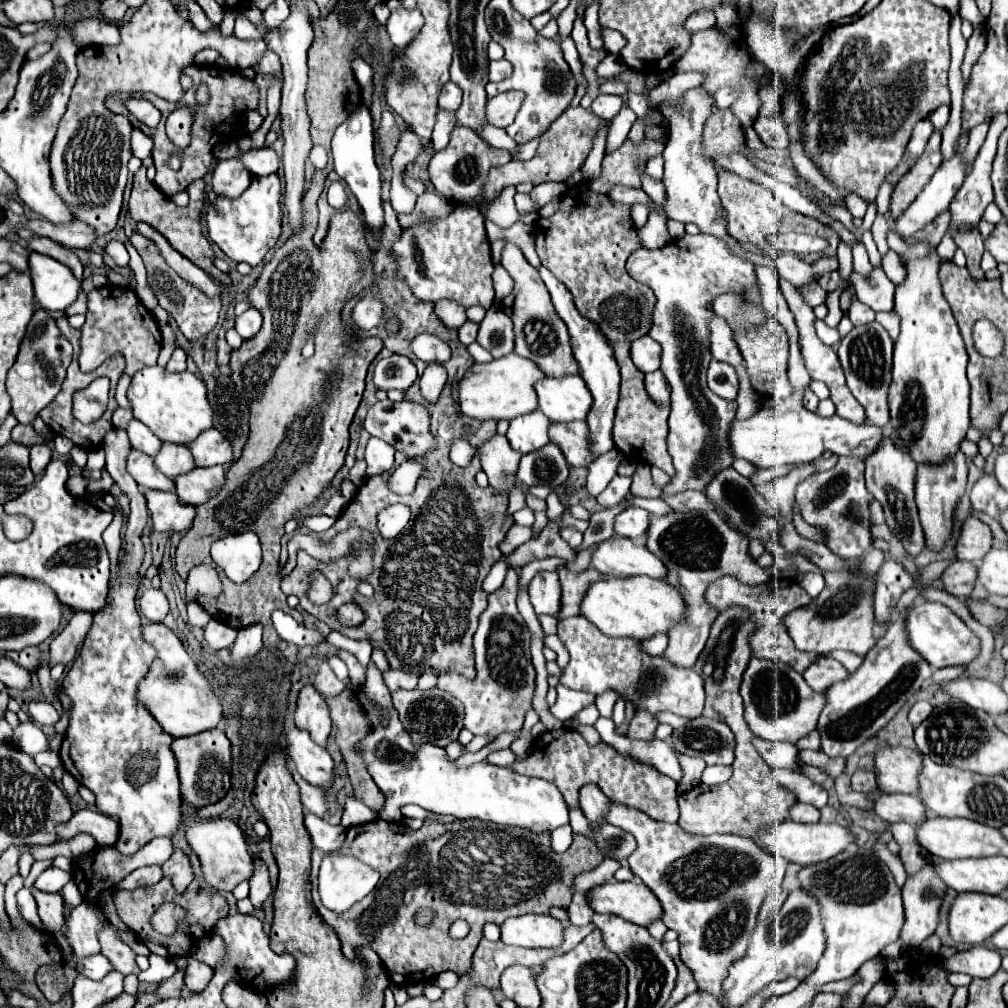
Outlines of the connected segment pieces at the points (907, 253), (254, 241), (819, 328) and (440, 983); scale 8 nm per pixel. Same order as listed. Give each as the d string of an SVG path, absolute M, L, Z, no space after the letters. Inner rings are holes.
M889 232L889 238L887 238L887 244L889 248L899 254L901 254L901 262L905 262L907 269L907 277L897 288L895 288L895 310L901 318L901 334L895 342L895 354L893 354L893 380L891 380L891 386L889 386L889 410L891 410L891 440L897 448L903 448L903 452L907 452L917 464L943 464L947 460L951 460L951 456L955 456L955 452L959 450L959 444L963 442L967 430L969 430L969 382L967 382L967 376L965 376L965 366L967 366L967 352L965 352L965 344L963 344L963 338L959 334L959 328L955 324L955 318L951 314L951 308L947 304L947 300L943 298L943 292L941 292L941 282L939 282L939 256L935 252L935 248L929 244L929 242L917 242L917 244L901 244L901 240Z
M277 174L271 176L253 176L251 186L235 200L217 198L215 206L219 212L209 208L207 228L209 238L235 262L247 262L257 266L265 254L277 244L281 236L281 180Z
M815 320L815 332L817 332L819 340L823 340L823 342L829 344L829 346L833 346L833 344L837 344L837 342L841 340L839 332L833 330L833 328L829 328L823 320Z
M453 971L441 972L434 978L434 983L442 990L453 988L459 980L459 976Z

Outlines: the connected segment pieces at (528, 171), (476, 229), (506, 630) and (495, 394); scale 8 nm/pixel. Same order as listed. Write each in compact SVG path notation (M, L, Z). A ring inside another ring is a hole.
M581 106L567 108L563 112L563 116L559 116L551 124L551 128L541 136L541 144L537 148L535 158L531 158L527 162L509 162L505 166L493 168L489 174L489 180L483 188L483 196L467 206L477 206L485 200L493 200L501 192L501 188L507 184L531 182L537 186L543 182L567 182L571 178L571 156L589 156L589 152L593 148L593 138L601 124L603 124L603 120L595 118L595 114L591 110L583 110Z
M457 206L435 224L405 230L393 246L393 256L401 266L401 276L419 300L453 298L465 308L477 304L485 310L493 302L491 246L485 234L485 220L477 208Z
M509 568L503 586L489 596L489 606L479 618L479 628L473 636L475 670L477 670L475 680L469 682L463 676L445 674L445 676L439 676L439 684L437 684L441 690L449 692L453 698L457 698L465 706L465 728L469 732L473 732L475 736L489 736L491 740L495 740L503 732L521 730L525 714L527 714L527 710L531 710L531 698L535 692L535 668L531 664L531 652L529 652L531 632L529 632L529 628L527 628L527 624L525 624L525 620L519 614L517 604L515 604L517 590L519 590L517 580L519 580L519 574L515 572L514 568Z
M515 352L493 360L489 364L473 364L471 370L459 382L459 408L465 416L477 420L511 420L515 416L529 414L537 410L535 382L545 374L541 368Z

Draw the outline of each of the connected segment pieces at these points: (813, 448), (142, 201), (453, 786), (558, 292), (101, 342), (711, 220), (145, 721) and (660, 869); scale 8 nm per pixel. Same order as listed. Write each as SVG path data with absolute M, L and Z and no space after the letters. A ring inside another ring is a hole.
M757 266L757 278L759 278L759 290L763 294L763 306L771 312L775 312L775 318L781 322L789 336L789 346L791 346L791 358L789 358L789 380L793 384L794 393L785 398L777 400L771 408L761 408L755 412L755 416L739 420L735 418L731 422L731 452L735 458L743 458L751 462L757 468L775 468L783 464L803 464L811 462L821 456L823 450L831 450L833 454L839 456L855 456L859 460L865 460L879 448L879 440L883 440L883 430L873 424L853 424L849 420L839 418L837 414L833 418L821 418L815 412L809 412L803 408L803 394L809 386L811 378L805 370L803 364L803 354L799 348L799 328L795 324L793 312L789 310L783 294L779 292L777 284L777 274L773 268L761 268Z
M141 166L137 172L135 172L135 180L133 180L133 190L131 190L131 198L129 198L129 214L133 220L137 222L145 222L145 224L151 224L157 232L161 232L167 242L183 256L191 258L195 266L203 268L205 272L209 272L209 275L217 279L221 284L225 286L231 286L231 280L227 274L223 274L221 270L217 270L213 260L215 258L215 252L212 244L205 238L202 232L201 226L201 213L203 210L203 202L205 202L205 180L197 180L189 186L189 206L187 208L179 208L175 206L163 192L159 192L159 188L147 180L145 176L145 166Z
M371 664L366 675L362 694L357 694L357 699L365 713L369 730L367 736L357 744L357 750L361 752L365 768L371 774L373 782L385 794L385 806L379 812L383 820L399 822L399 808L403 804L417 804L435 814L451 814L455 818L479 818L495 824L529 828L533 832L551 832L569 822L569 810L565 800L561 798L561 792L555 784L547 780L527 778L513 772L511 768L499 768L489 762L479 762L469 768L457 768L439 746L423 744L421 748L415 748L411 736L405 732L403 724L397 718L391 702L391 692L387 690L379 668ZM364 696L378 710L378 719L371 718L371 714L367 712L363 704ZM380 718L389 720L387 728L381 726Z
M541 265L537 270L540 277L543 278L543 282L545 282L557 314L561 316L561 320L569 328L571 348L573 348L575 360L579 362L581 378L587 382L587 388L591 392L591 396L593 396L593 408L591 408L591 412L587 416L589 440L591 440L593 454L601 456L601 454L609 452L615 446L611 430L613 430L613 418L615 418L615 408L617 408L617 398L619 398L619 366L615 362L613 348L611 348L611 344L607 344L607 338L599 332L599 326L595 326L591 320L587 320L585 316L581 316L577 312L577 308L573 304L573 297L567 288L544 266Z
M103 286L89 292L89 310L87 322L81 328L81 354L79 364L83 372L91 372L99 368L105 358L113 354L123 354L127 360L127 376L133 376L137 370L145 366L155 366L157 356L161 350L161 330L151 312L139 302L133 290L117 288L117 286Z
M703 86L687 90L679 100L673 104L667 104L661 108L667 124L669 124L669 136L667 136L667 146L663 150L663 160L665 160L665 176L663 184L667 190L667 200L663 208L667 210L669 218L679 220L683 224L693 222L699 226L703 234L711 234L727 244L735 256L743 256L751 264L763 264L763 266L773 266L773 260L767 256L759 256L753 252L747 252L735 242L729 232L727 232L727 214L723 212L723 206L719 204L717 196L717 170L715 164L707 158L701 156L701 132L703 124L711 114L713 106L713 96L705 92Z
M107 432L103 448L107 454L105 468L115 484L129 496L131 514L127 520L119 576L113 580L107 606L95 614L87 640L65 676L63 692L73 700L73 708L61 758L65 770L95 794L97 810L117 818L119 838L115 848L119 848L121 854L135 854L149 840L159 836L171 838L177 832L181 824L181 796L177 762L169 750L173 738L163 732L155 718L135 700L137 684L155 660L155 648L141 638L141 620L135 608L135 596L141 586L139 568L145 556L141 532L149 516L147 500L125 466L127 452L133 450L127 432Z
M611 802L607 822L631 832L639 844L639 848L627 858L629 868L635 876L639 876L653 894L663 904L663 922L667 928L679 934L681 944L681 960L693 972L699 990L713 994L719 1004L723 1006L723 980L727 978L727 968L745 956L749 938L755 930L757 912L765 900L765 896L775 888L781 886L787 860L781 856L771 856L771 852L763 852L753 838L735 836L735 834L711 834L711 836L691 836L683 832L679 824L655 822L647 814L637 812L635 808L619 806Z

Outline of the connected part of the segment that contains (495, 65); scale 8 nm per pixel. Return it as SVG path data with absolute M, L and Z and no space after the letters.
M501 58L501 60L493 60L493 62L489 62L489 78L491 78L491 82L501 82L501 80L505 80L507 76L511 76L511 64L505 60L505 58Z

